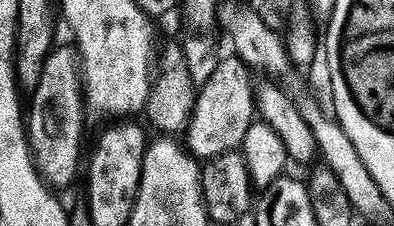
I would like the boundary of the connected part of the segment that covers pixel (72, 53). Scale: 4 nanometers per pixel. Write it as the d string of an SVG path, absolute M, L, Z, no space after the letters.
M59 45L52 48L46 57L37 87L31 91L30 97L25 128L35 169L42 173L50 188L65 187L72 183L77 171L83 117L85 118L81 74L78 70L77 53L72 46Z

